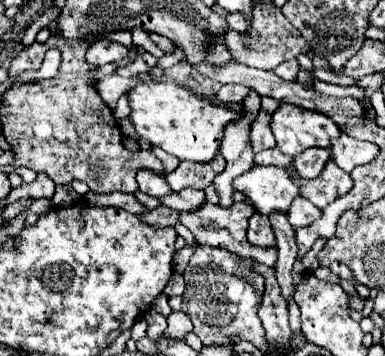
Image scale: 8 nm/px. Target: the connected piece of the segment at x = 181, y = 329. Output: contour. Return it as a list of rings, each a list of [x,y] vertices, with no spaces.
[[[172,312],[168,316],[166,336],[170,336],[170,338],[184,338],[190,330],[192,330],[192,322],[190,322],[190,318],[184,312]]]

